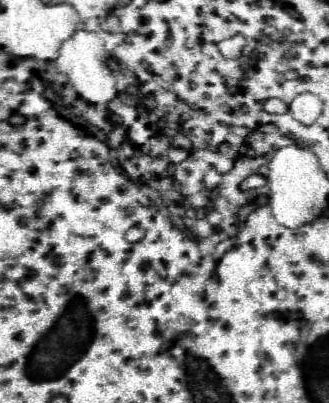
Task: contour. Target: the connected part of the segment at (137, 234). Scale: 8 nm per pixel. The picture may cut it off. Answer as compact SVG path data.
M132 225L132 227L126 229L124 239L126 239L130 245L134 245L134 243L140 243L140 241L144 239L144 235L146 235L146 231L144 231L142 225Z

